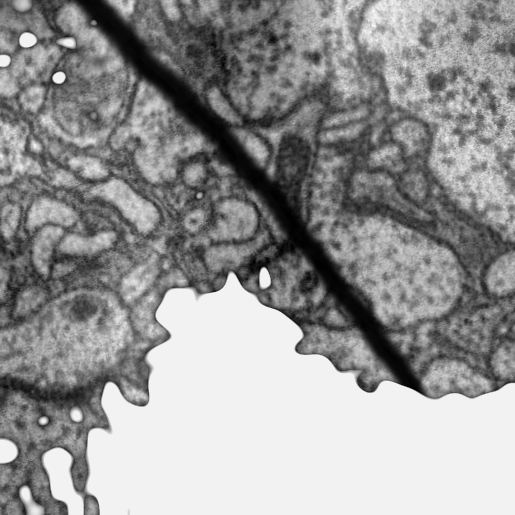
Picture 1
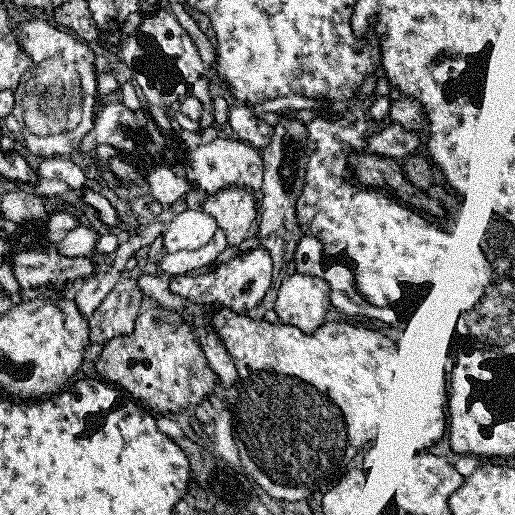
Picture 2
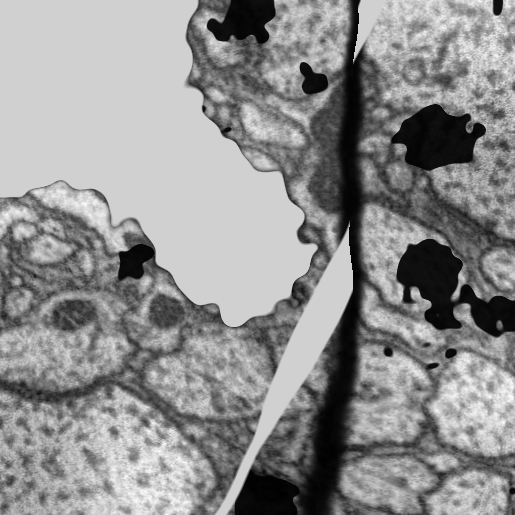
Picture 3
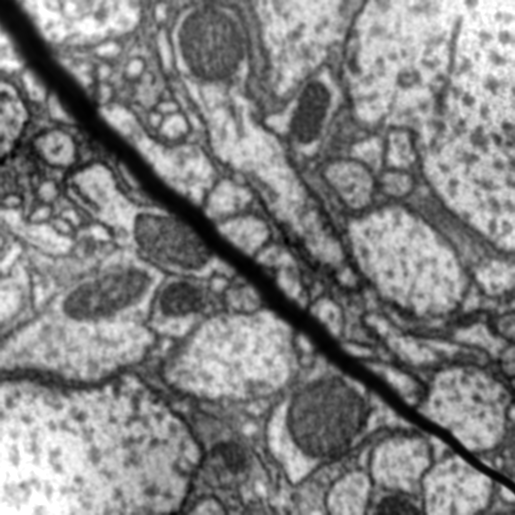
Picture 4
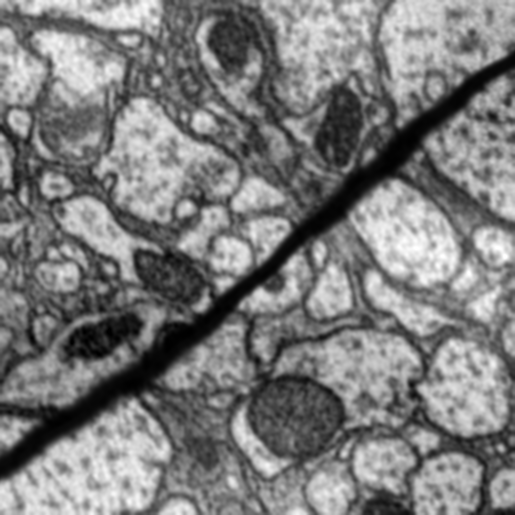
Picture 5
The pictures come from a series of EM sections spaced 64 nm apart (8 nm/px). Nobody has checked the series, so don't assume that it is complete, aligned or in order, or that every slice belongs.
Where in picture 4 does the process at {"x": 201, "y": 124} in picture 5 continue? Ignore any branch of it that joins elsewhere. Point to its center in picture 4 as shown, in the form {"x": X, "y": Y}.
{"x": 175, "y": 128}

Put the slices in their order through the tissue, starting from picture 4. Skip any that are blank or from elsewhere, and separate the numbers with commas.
4, 5, 3, 1, 2

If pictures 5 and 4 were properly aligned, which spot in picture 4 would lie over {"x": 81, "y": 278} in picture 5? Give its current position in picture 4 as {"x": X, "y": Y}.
{"x": 83, "y": 243}

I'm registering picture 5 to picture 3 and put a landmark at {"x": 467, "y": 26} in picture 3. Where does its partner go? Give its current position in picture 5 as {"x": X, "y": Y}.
{"x": 475, "y": 33}

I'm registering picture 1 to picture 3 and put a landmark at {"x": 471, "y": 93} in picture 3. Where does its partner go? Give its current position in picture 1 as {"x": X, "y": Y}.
{"x": 461, "y": 99}

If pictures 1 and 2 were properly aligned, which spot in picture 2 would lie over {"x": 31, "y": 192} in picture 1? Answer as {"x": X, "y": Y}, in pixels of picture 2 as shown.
{"x": 0, "y": 192}

